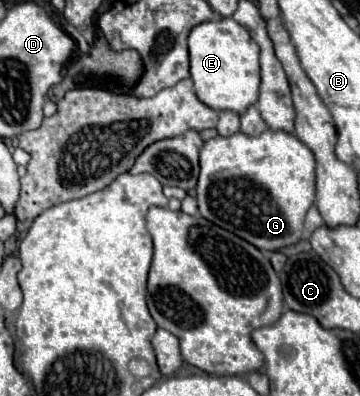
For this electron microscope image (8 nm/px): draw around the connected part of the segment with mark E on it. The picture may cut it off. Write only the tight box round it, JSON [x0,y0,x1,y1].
[188,18,260,114]

